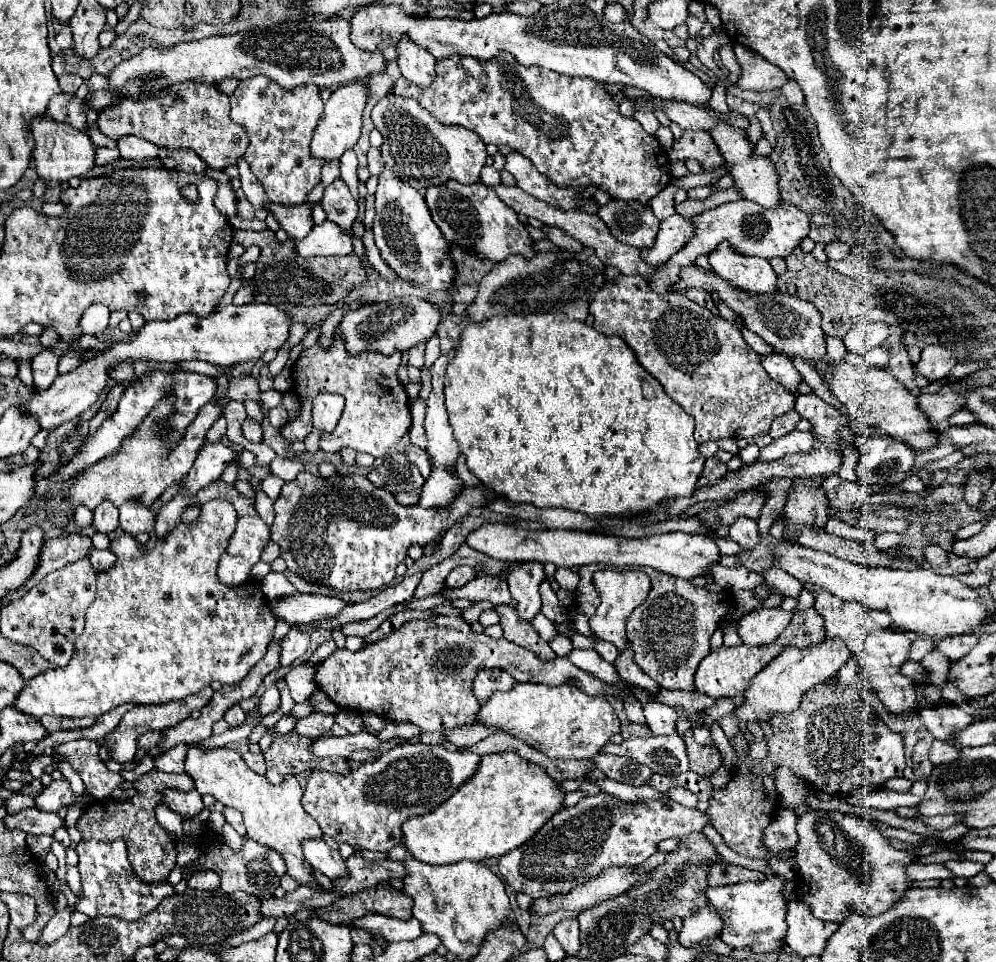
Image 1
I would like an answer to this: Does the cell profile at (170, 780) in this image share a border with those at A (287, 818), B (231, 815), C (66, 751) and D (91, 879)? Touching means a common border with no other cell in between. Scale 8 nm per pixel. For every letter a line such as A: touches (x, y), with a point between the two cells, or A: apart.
A: touches (190, 778)
B: apart
C: touches (101, 799)
D: touches (127, 856)

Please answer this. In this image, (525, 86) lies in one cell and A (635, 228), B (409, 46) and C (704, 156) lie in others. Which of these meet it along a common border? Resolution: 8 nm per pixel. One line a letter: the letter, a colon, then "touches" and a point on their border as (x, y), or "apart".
A: touches (631, 199)
B: touches (421, 85)
C: touches (667, 155)

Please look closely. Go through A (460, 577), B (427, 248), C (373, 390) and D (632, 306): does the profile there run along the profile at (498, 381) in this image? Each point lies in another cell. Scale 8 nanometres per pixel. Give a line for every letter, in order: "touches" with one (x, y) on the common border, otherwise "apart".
A: apart
B: apart
C: apart
D: touches (653, 376)

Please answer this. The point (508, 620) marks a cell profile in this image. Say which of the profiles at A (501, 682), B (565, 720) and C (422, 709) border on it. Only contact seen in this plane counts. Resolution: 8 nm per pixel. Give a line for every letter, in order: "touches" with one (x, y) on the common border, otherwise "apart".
A: apart
B: apart
C: touches (528, 649)

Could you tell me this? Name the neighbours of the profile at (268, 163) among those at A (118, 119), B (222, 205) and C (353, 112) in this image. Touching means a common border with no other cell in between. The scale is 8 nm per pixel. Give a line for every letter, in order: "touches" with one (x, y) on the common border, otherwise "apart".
A: touches (240, 125)
B: apart
C: touches (312, 136)

